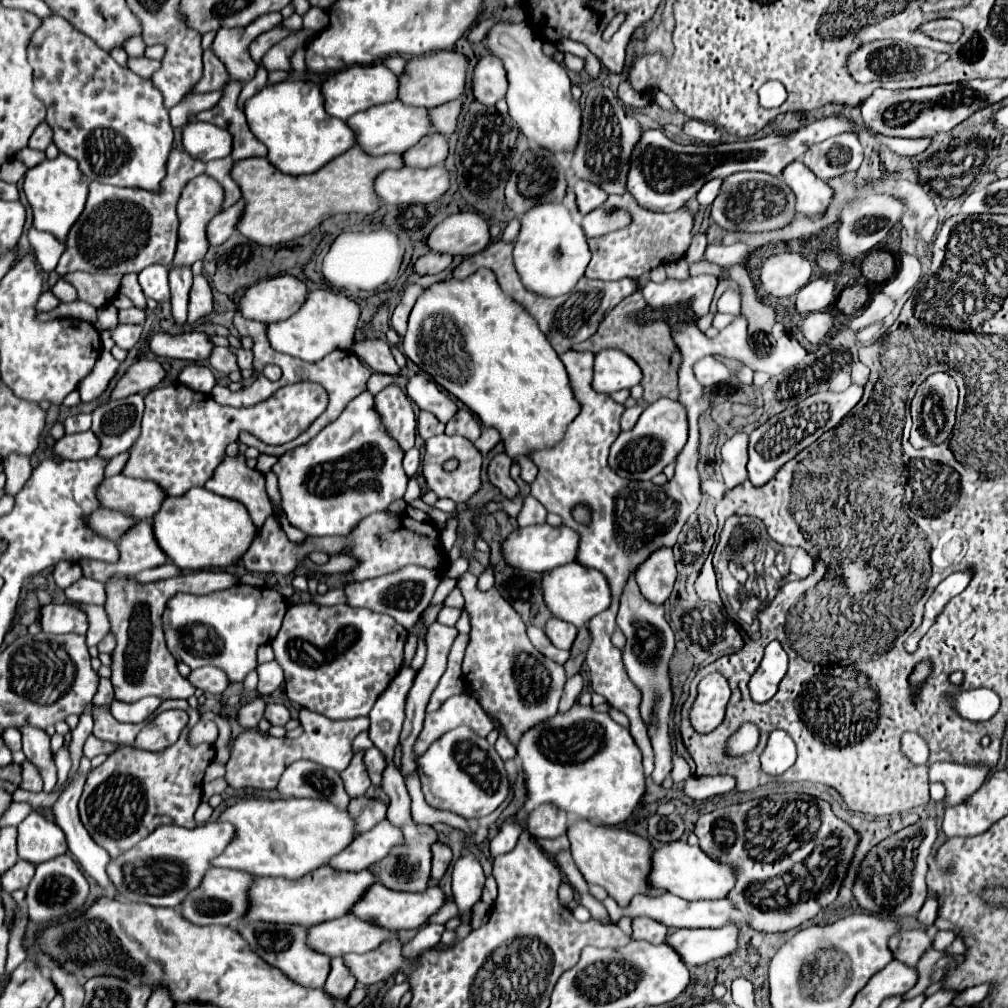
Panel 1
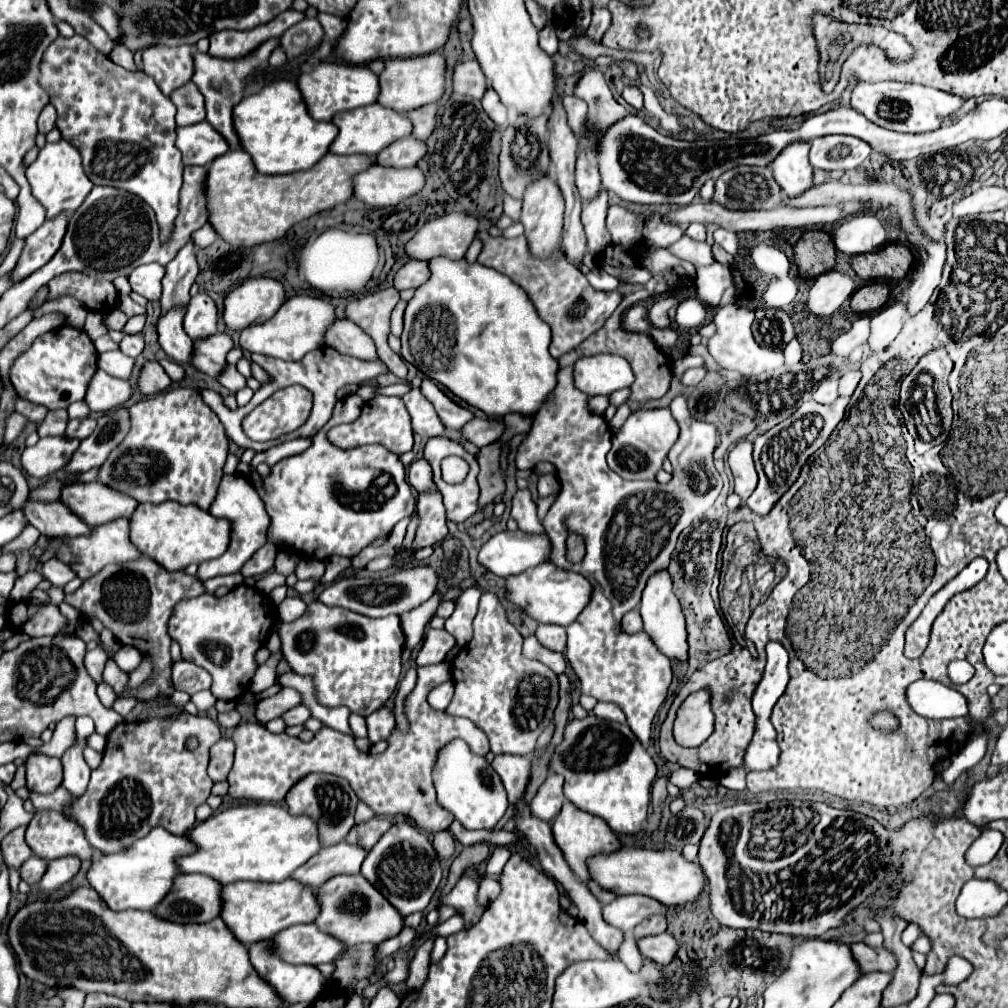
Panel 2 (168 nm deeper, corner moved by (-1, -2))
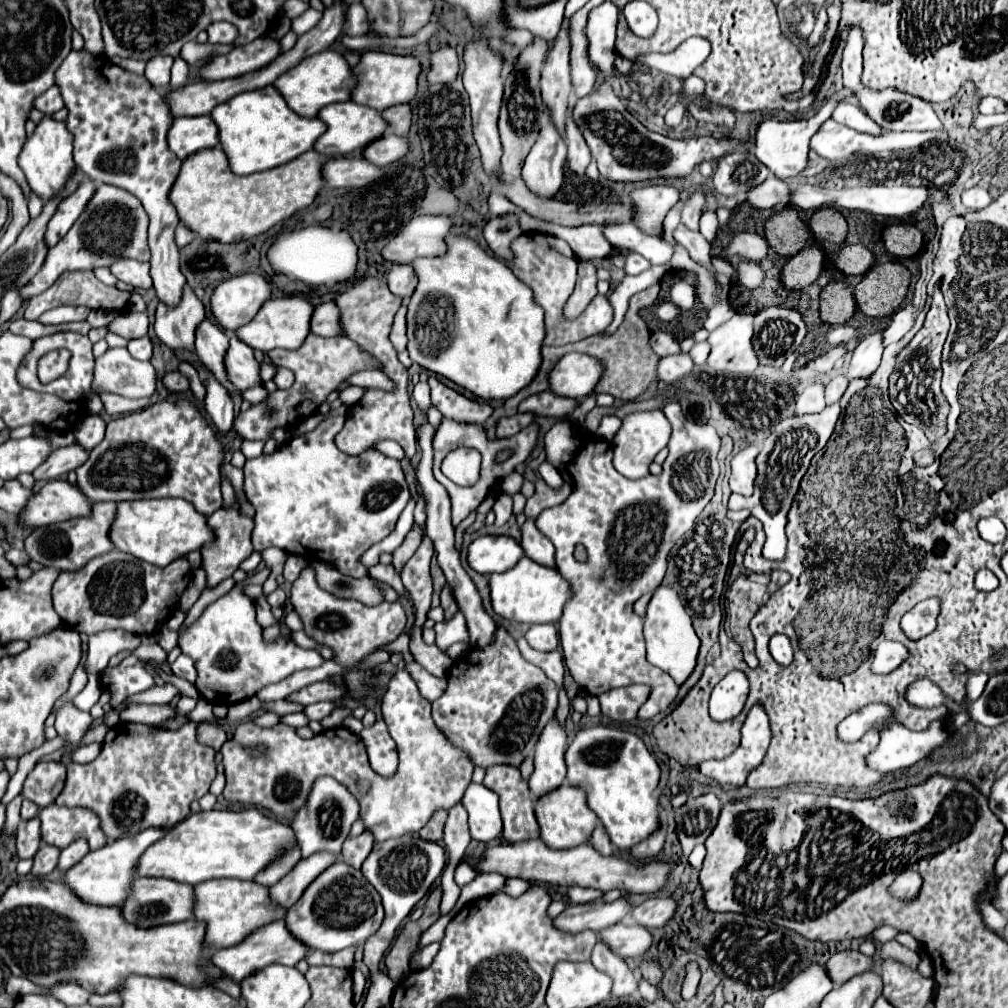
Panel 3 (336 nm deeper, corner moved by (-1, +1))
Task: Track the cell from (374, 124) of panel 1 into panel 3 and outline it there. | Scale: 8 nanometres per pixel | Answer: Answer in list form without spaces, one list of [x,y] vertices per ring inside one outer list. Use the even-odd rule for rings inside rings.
[[[347,101],[347,103],[333,103],[327,105],[323,111],[319,111],[317,115],[321,121],[327,123],[327,131],[319,137],[319,141],[315,143],[315,151],[321,155],[341,155],[341,153],[353,153],[357,149],[365,149],[371,141],[383,137],[383,133],[389,129],[387,121],[383,121],[383,115],[371,107],[363,107],[355,101]]]

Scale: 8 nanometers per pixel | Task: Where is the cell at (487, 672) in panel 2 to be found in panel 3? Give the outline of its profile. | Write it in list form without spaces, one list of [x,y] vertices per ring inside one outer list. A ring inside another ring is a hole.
[[[497,627],[495,631],[495,645],[487,645],[487,649],[471,649],[463,657],[459,657],[449,673],[447,673],[449,687],[447,691],[433,701],[433,719],[437,727],[461,749],[469,751],[475,765],[489,767],[507,763],[519,767],[523,759],[533,751],[537,745],[539,733],[555,717],[557,709],[557,685],[535,665],[523,659],[517,649],[515,639],[509,635],[505,627]]]

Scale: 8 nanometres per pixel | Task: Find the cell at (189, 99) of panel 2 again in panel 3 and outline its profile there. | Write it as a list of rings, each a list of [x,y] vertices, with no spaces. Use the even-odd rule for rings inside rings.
[[[177,57],[171,69],[171,83],[169,89],[165,89],[165,93],[173,93],[175,89],[181,89],[187,83],[189,83],[189,65],[181,57]]]

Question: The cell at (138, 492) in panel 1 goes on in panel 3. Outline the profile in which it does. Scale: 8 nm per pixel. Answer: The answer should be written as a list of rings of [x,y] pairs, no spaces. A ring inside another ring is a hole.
[[[55,479],[29,499],[25,513],[21,513],[21,521],[29,527],[43,527],[75,517],[89,517],[91,505],[93,503],[87,501],[79,485],[67,479]]]

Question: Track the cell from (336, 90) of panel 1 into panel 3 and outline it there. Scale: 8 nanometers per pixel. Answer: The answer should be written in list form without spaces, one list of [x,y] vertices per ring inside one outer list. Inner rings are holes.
[[[327,49],[327,51],[321,51],[321,53],[313,55],[313,57],[303,59],[297,67],[283,73],[273,85],[285,97],[287,105],[295,113],[299,113],[303,117],[317,117],[319,111],[325,105],[339,103],[339,101],[349,101],[351,93],[353,93],[353,89],[357,85],[357,77],[355,77],[353,69],[349,67],[349,63],[345,61],[345,57],[341,53]]]

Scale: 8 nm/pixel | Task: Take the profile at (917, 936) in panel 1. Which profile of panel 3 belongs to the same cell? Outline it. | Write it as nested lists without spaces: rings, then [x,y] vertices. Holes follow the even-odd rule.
[[[847,949],[847,951],[835,953],[825,965],[827,965],[827,973],[835,981],[835,985],[841,985],[855,975],[873,969],[873,957],[867,957],[861,951]]]

